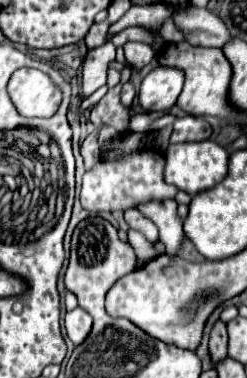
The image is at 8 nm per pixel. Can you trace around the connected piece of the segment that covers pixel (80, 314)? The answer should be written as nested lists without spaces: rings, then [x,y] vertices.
[[[78,306],[78,308],[66,312],[64,326],[66,326],[68,338],[70,338],[74,344],[80,344],[80,342],[88,336],[88,332],[90,332],[90,328],[92,328],[92,316]]]

